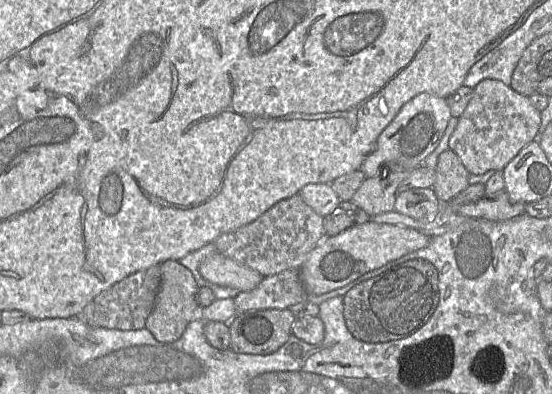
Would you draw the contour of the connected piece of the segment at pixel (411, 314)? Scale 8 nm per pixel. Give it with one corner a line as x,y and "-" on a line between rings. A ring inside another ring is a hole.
412,259
357,284
343,301
346,327
356,339
367,343
403,339
418,331
434,313
439,301
438,272
431,262

